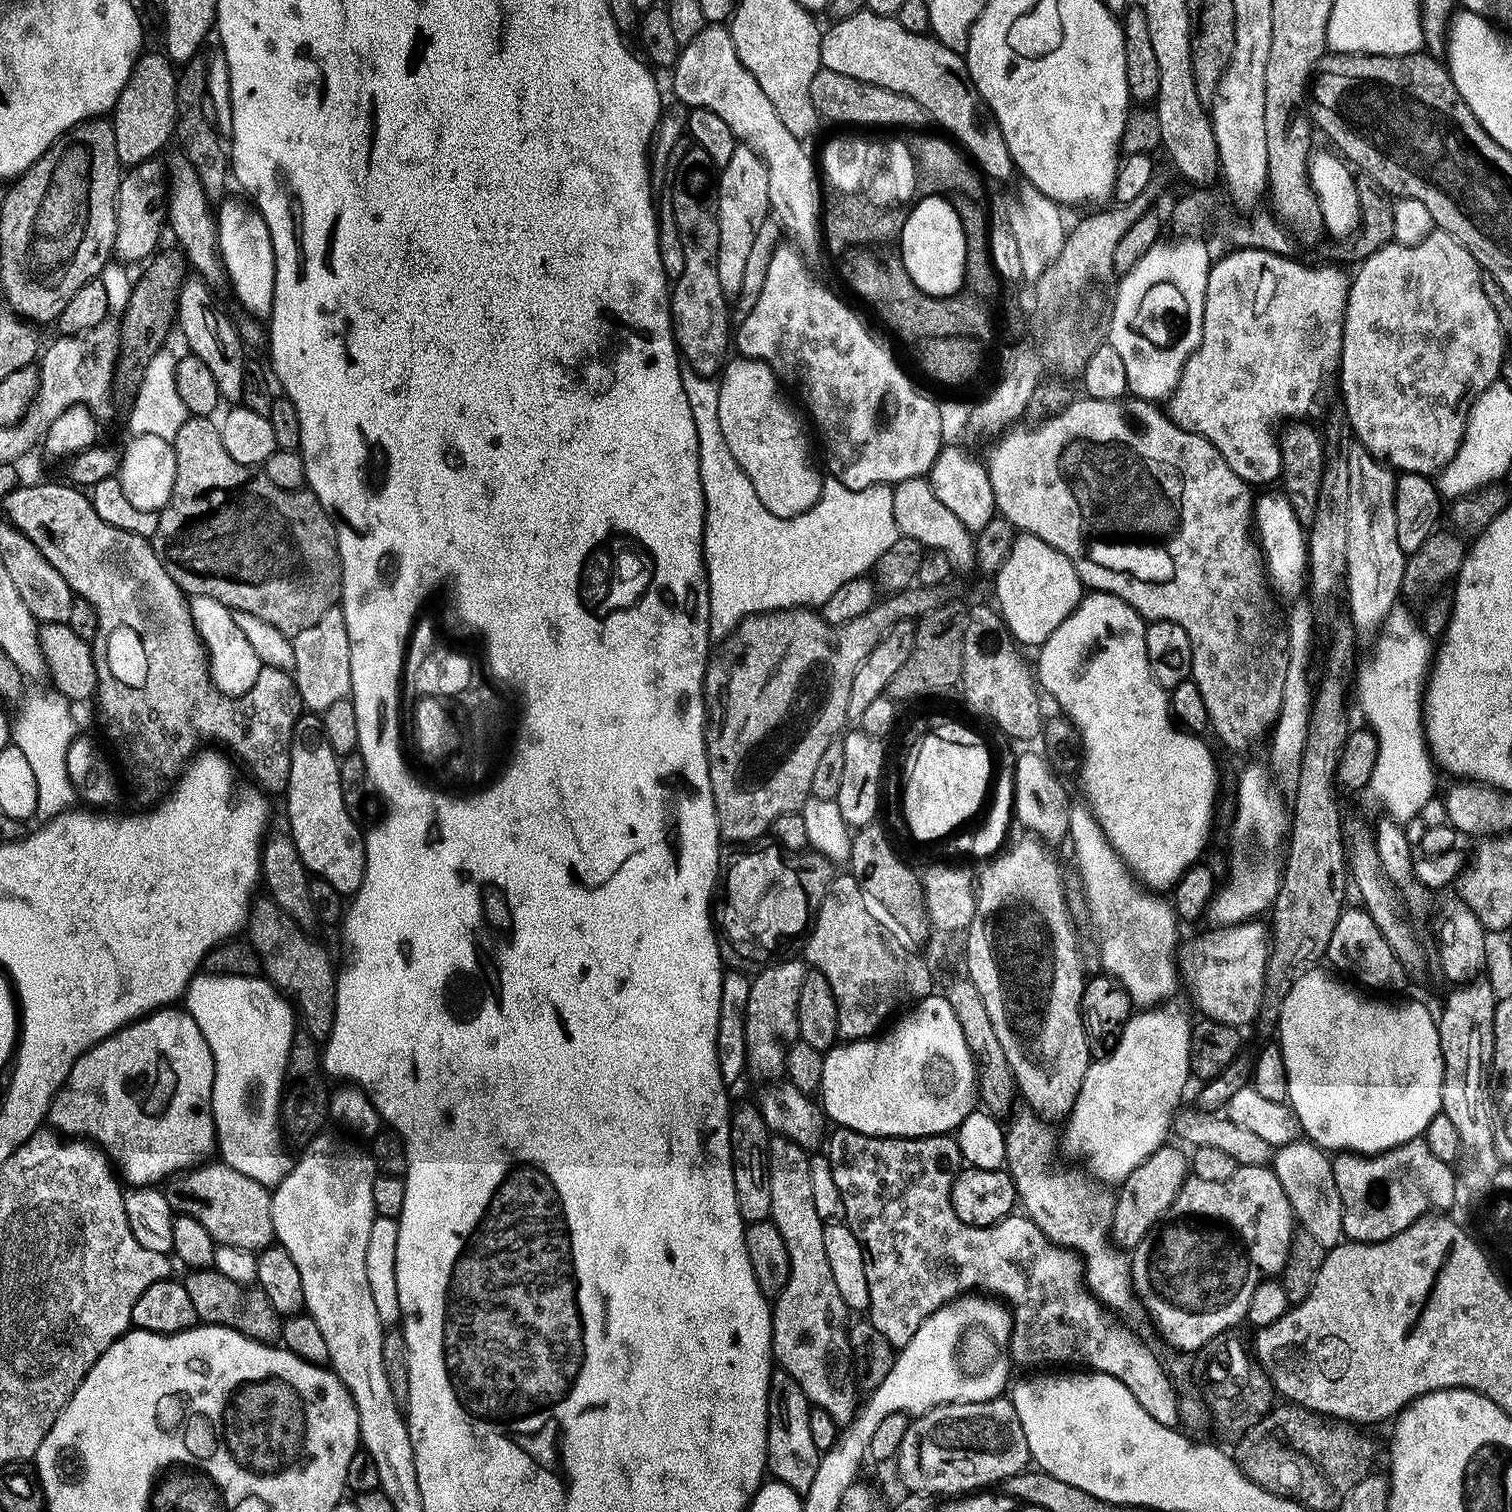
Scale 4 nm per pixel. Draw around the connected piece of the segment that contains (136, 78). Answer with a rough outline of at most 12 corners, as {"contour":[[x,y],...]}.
{"contour":[[145,51],[111,109],[121,165],[176,131],[177,69]]}

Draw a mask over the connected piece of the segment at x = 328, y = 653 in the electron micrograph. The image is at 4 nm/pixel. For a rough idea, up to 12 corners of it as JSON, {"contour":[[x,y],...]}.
{"contour":[[343,607],[291,637],[305,709],[349,699]]}

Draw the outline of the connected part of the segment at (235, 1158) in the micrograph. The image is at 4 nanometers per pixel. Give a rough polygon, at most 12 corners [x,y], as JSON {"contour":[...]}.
{"contour":[[193,976],[219,1159],[265,1186],[293,1005],[260,976]]}

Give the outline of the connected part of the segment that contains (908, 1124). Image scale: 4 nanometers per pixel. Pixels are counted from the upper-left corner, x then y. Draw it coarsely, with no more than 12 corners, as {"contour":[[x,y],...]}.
{"contour":[[947,998],[823,1053],[833,1125],[931,1138],[977,1107]]}

